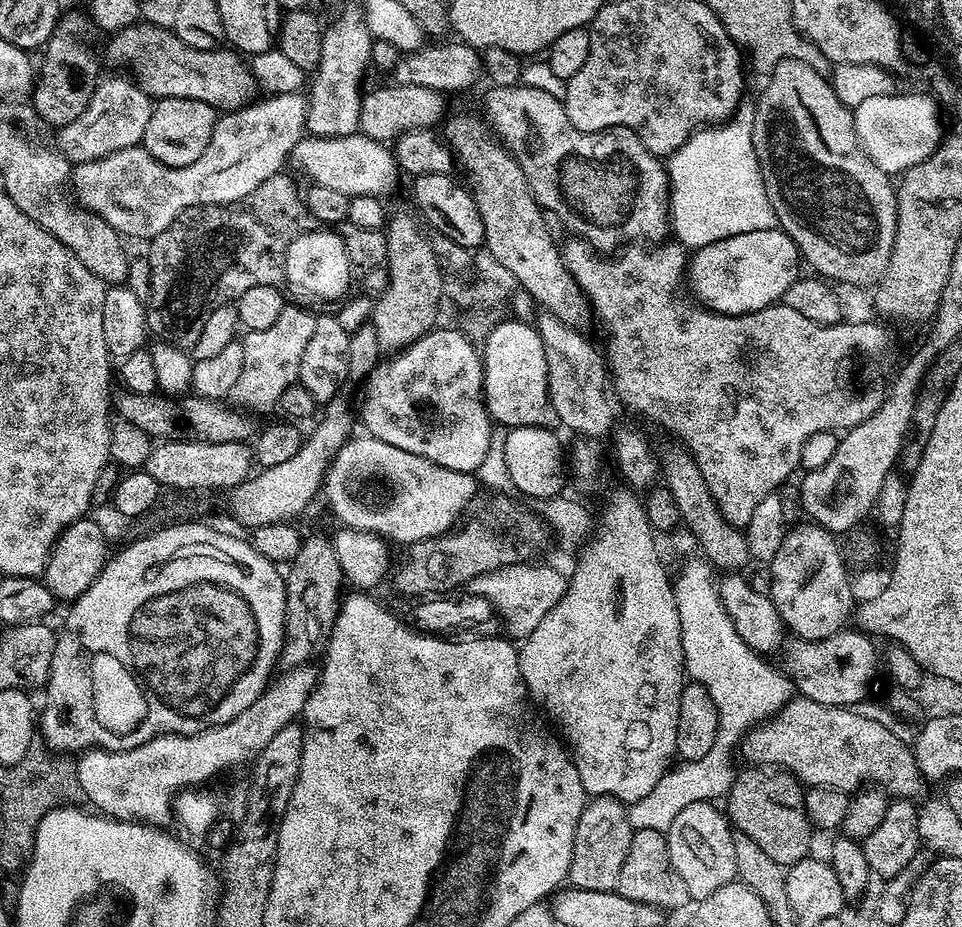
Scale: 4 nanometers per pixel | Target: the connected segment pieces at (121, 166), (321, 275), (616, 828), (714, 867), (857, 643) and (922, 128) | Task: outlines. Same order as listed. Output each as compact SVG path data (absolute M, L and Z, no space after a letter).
M283 92L281 96L268 96L261 104L249 103L221 115L214 126L214 134L198 157L198 162L190 162L190 166L171 168L158 162L142 146L118 150L114 154L104 156L100 160L87 160L84 164L76 164L70 176L70 188L76 191L75 199L89 212L100 216L121 237L137 236L143 242L162 234L178 214L186 208L199 204L232 204L250 194L266 178L277 175L284 163L289 163L294 146L306 132L308 118L308 101L300 92Z
M301 231L293 240L287 241L285 248L288 249L285 252L283 249L282 252L282 280L288 283L287 295L301 305L332 303L335 305L341 298L349 295L348 283L354 275L352 260L348 257L339 231L316 231L320 232Z
M612 796L591 797L582 810L582 818L578 818L567 883L586 891L613 891L618 874L622 874L622 862L626 862L633 831L623 801Z
M694 802L686 806L674 818L674 822L668 827L668 849L670 850L670 862L674 862L674 870L678 870L678 878L686 882L686 890L693 901L705 900L714 890L733 883L737 879L736 863L734 862L734 842L732 841L733 825L723 811L716 809L712 802Z
M844 630L835 636L827 636L824 640L792 638L783 645L782 668L799 695L823 704L859 705L856 703L867 694L868 687L876 676L878 648L876 652L875 646L868 641L871 639L859 631L856 632Z
M912 92L909 96L897 94L882 98L869 98L853 111L852 121L856 123L856 137L860 139L860 147L883 172L903 174L916 164L921 164L931 152L935 152L940 147L942 143L940 112L936 109L937 101L931 95L928 96L923 96L920 92Z

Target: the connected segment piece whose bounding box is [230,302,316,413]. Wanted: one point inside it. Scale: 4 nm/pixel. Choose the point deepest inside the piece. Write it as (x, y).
(272, 358)

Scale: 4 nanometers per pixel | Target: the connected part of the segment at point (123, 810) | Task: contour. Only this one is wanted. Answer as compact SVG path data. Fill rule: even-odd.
M297 664L295 668L287 669L283 674L264 689L262 695L251 704L238 718L226 722L221 728L207 728L197 736L155 736L150 742L125 752L105 752L102 748L94 748L83 753L81 760L75 761L76 777L84 791L84 799L93 809L113 820L126 820L151 824L153 826L168 826L174 820L174 801L182 790L195 789L204 786L207 780L215 778L219 772L227 768L236 768L239 764L247 765L282 730L282 726L293 723L303 713L304 704L309 694L316 687L317 673L311 672L308 664Z

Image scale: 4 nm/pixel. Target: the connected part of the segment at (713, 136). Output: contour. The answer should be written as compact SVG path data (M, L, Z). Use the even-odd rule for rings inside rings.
M741 103L727 122L704 126L666 160L670 189L670 228L685 249L695 250L710 242L750 230L777 227L752 141L754 108Z

